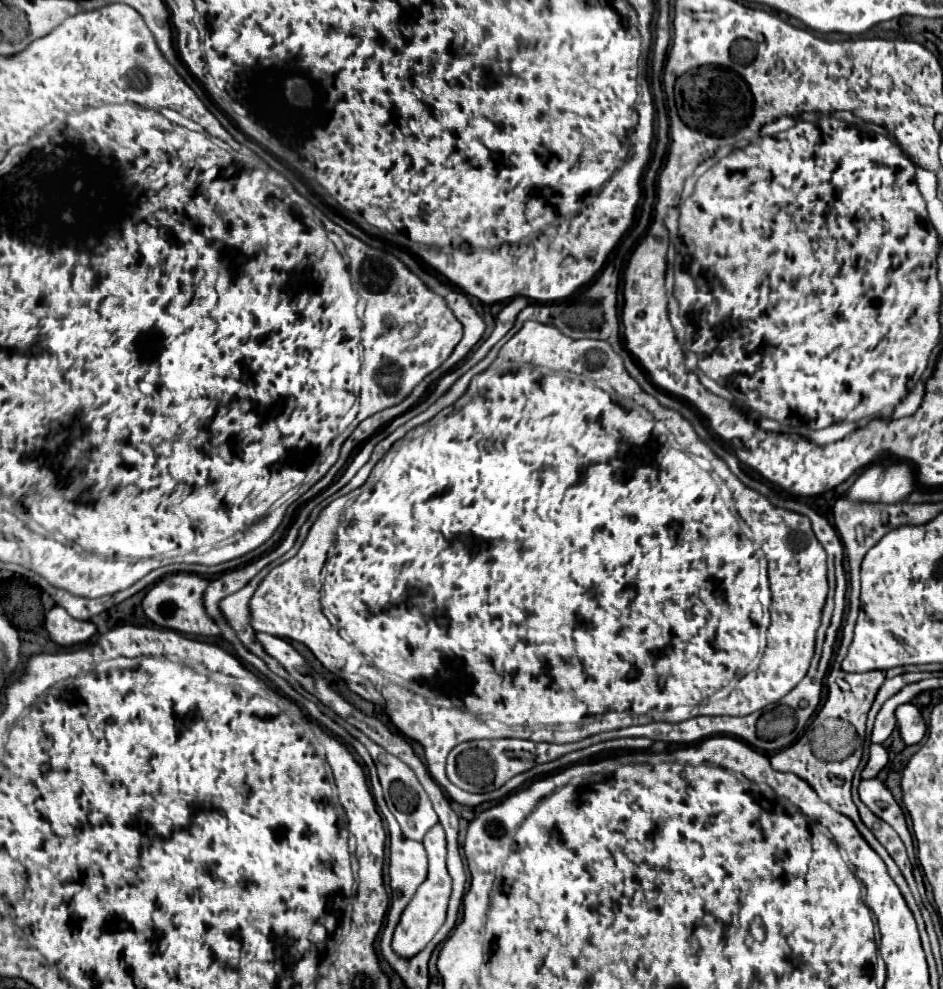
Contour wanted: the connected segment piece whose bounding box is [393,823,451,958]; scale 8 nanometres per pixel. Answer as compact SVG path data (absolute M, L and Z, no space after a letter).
M440 823L432 827L431 832L427 832L427 836L423 838L423 844L425 844L425 850L429 856L429 874L427 874L427 880L417 888L417 892L411 898L411 902L407 904L407 908L403 910L401 920L395 928L395 936L393 936L393 950L405 958L411 958L419 950L423 950L427 946L427 942L435 936L435 932L441 928L441 924L445 922L447 902L449 902L449 894L451 894L451 876L446 868L446 835Z

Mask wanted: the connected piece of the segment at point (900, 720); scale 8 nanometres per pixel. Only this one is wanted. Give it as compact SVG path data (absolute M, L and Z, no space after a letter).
M901 704L895 712L897 716L897 726L901 732L901 738L905 744L917 744L927 732L927 726L919 714L919 710L913 704Z

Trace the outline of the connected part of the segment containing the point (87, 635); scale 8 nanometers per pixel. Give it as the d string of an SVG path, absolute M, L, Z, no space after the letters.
M55 606L47 612L45 626L47 626L47 632L49 632L51 640L57 642L59 646L65 646L65 648L89 642L93 638L93 634L97 632L93 622L75 620L61 606Z

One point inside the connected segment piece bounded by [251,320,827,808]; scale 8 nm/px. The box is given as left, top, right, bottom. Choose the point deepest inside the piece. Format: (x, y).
(544, 605)

